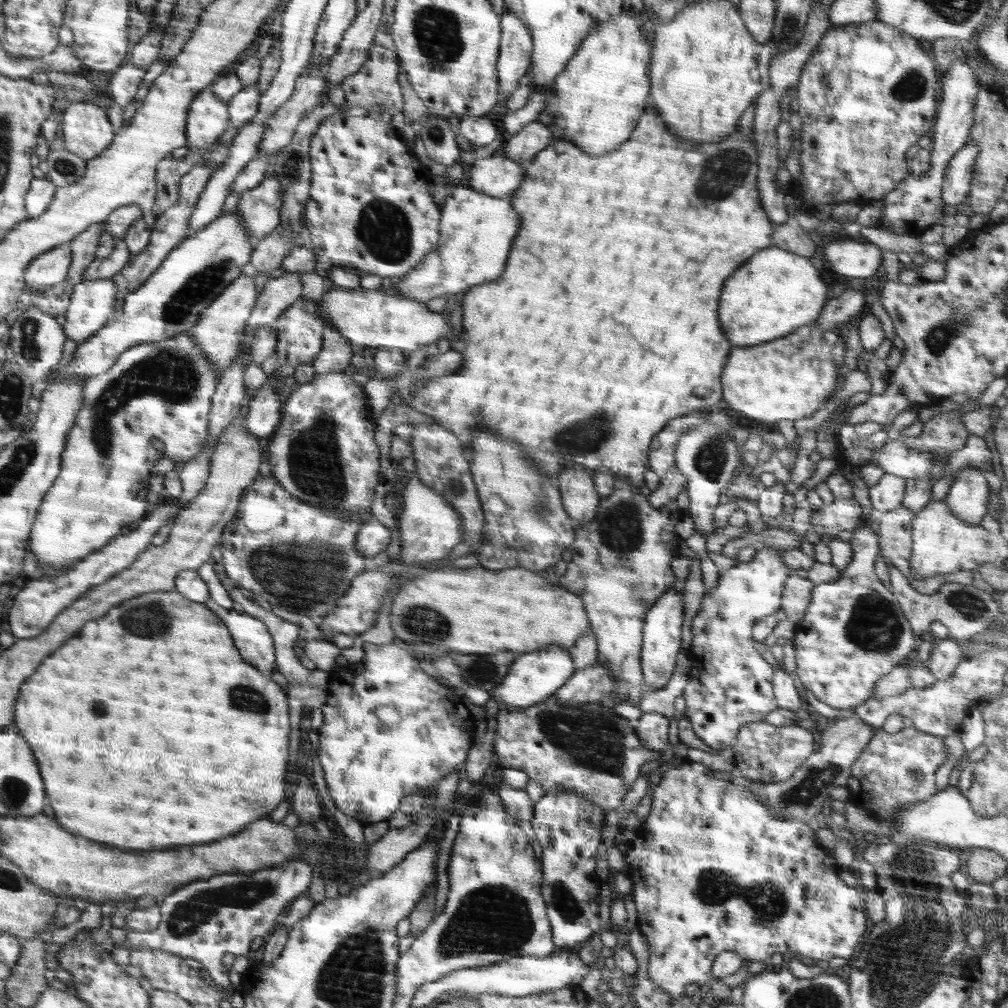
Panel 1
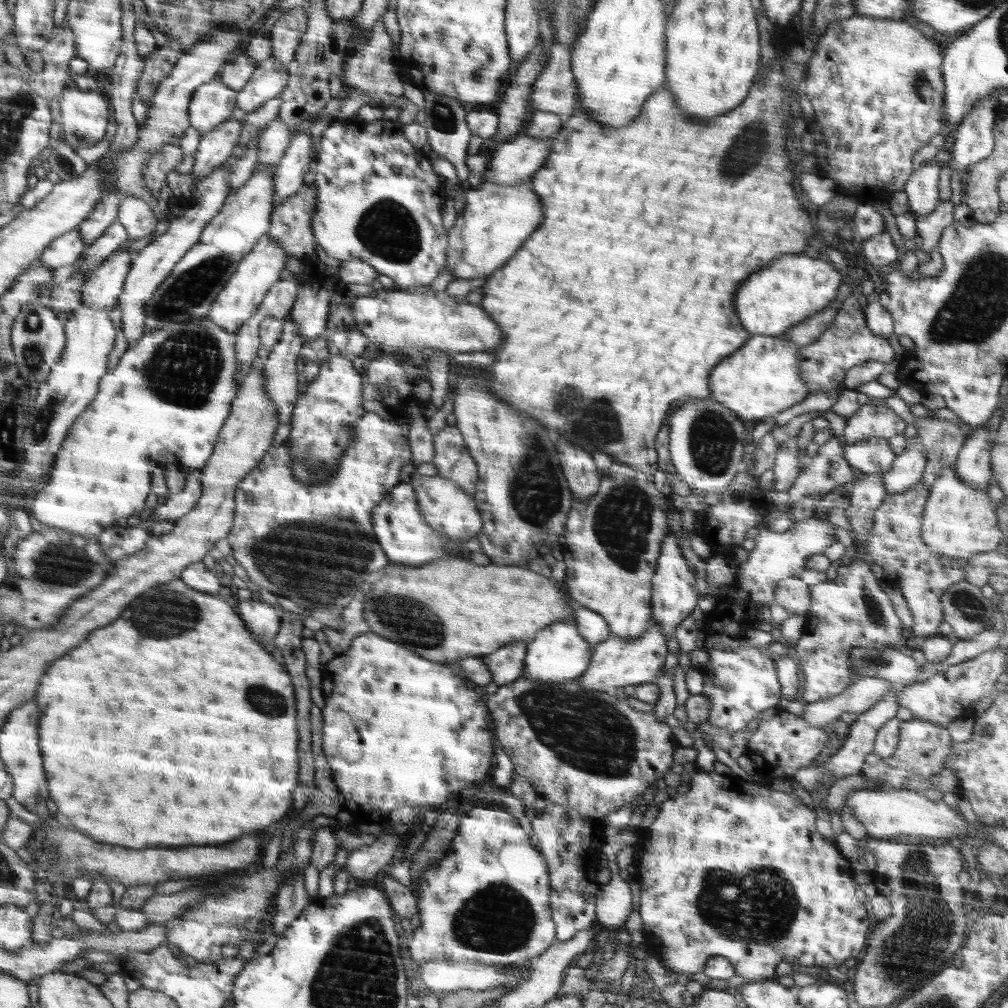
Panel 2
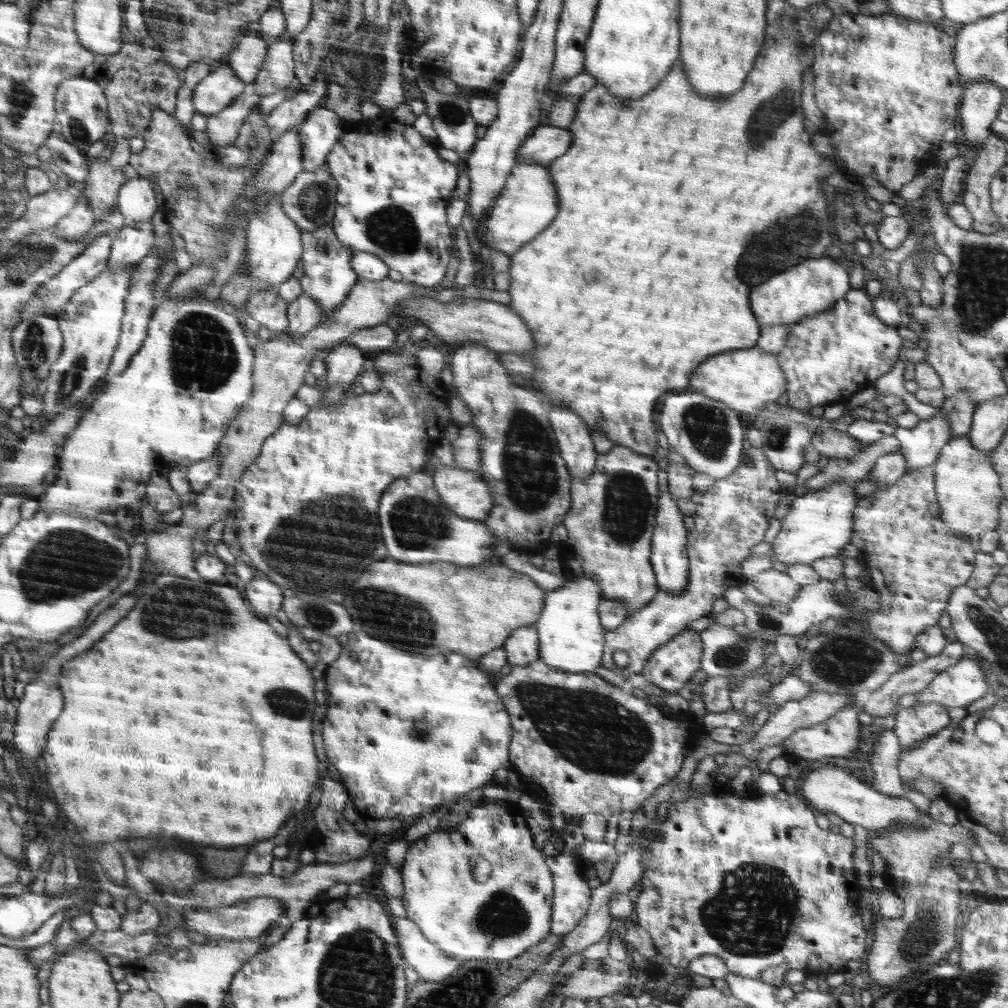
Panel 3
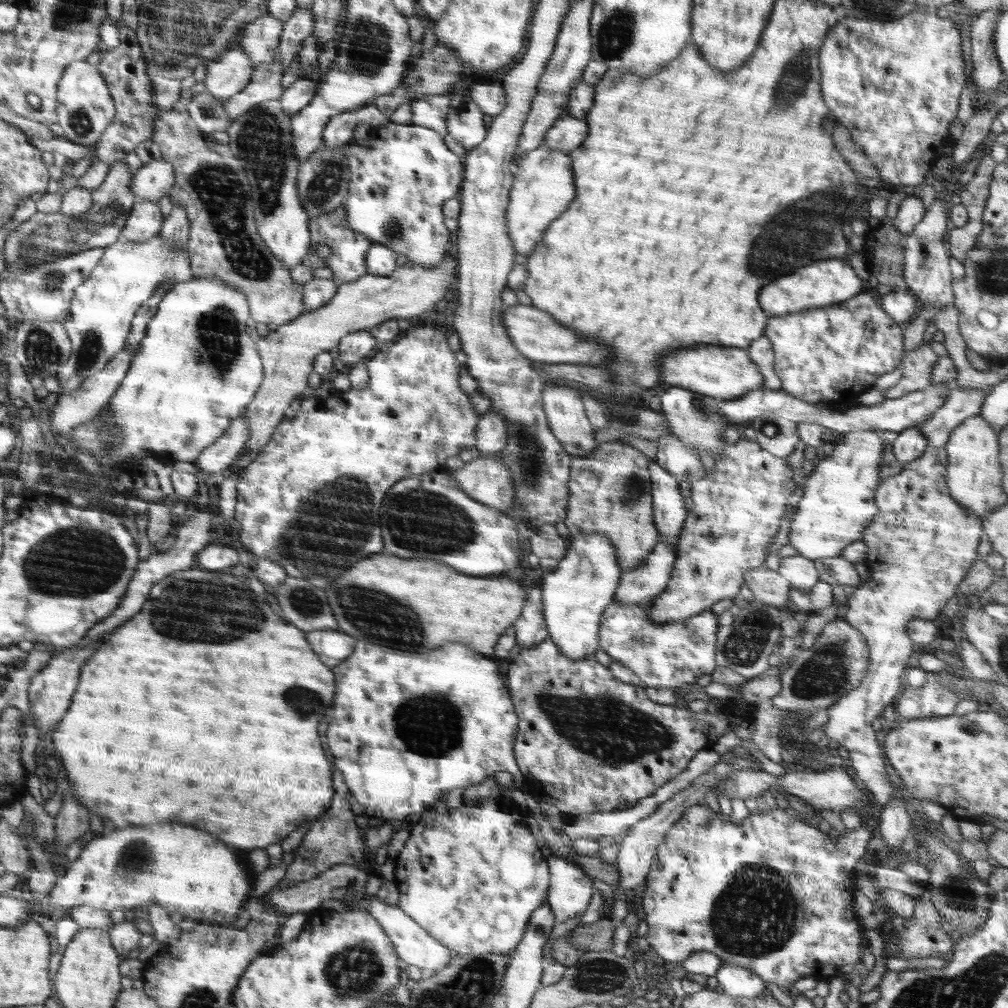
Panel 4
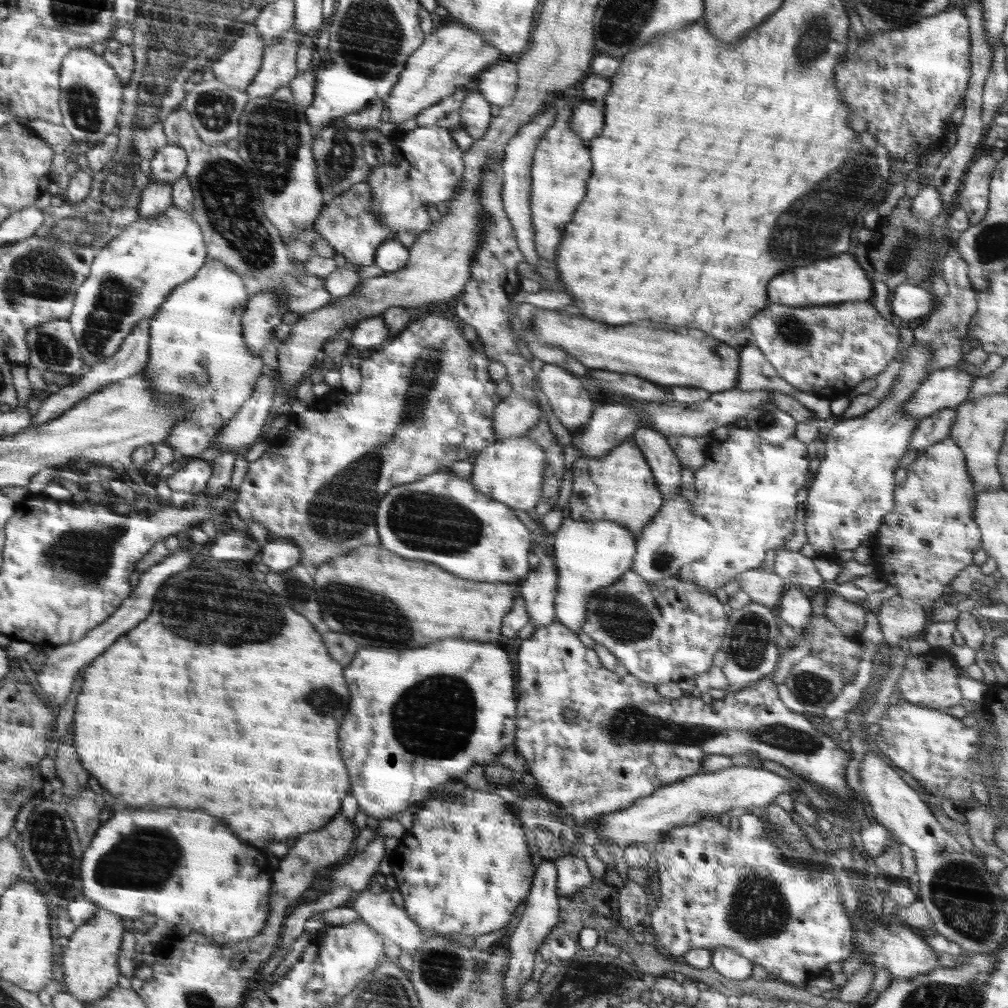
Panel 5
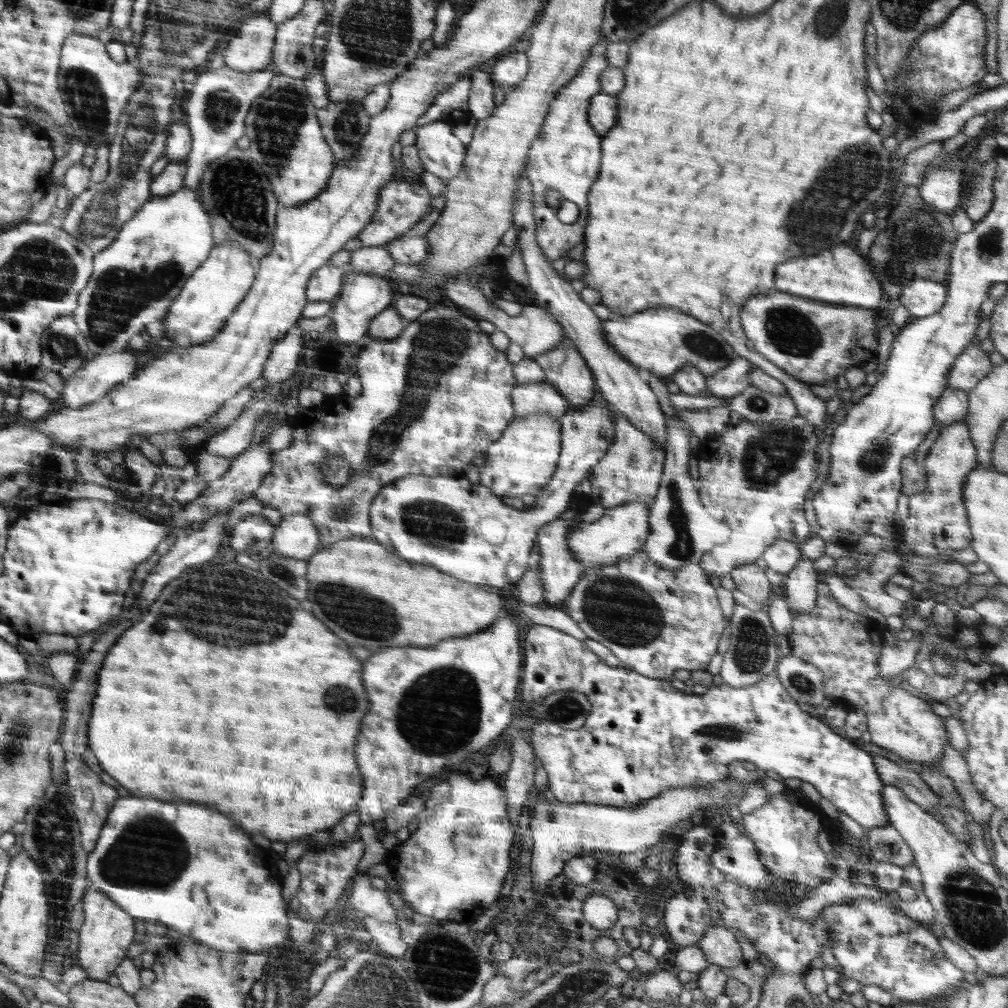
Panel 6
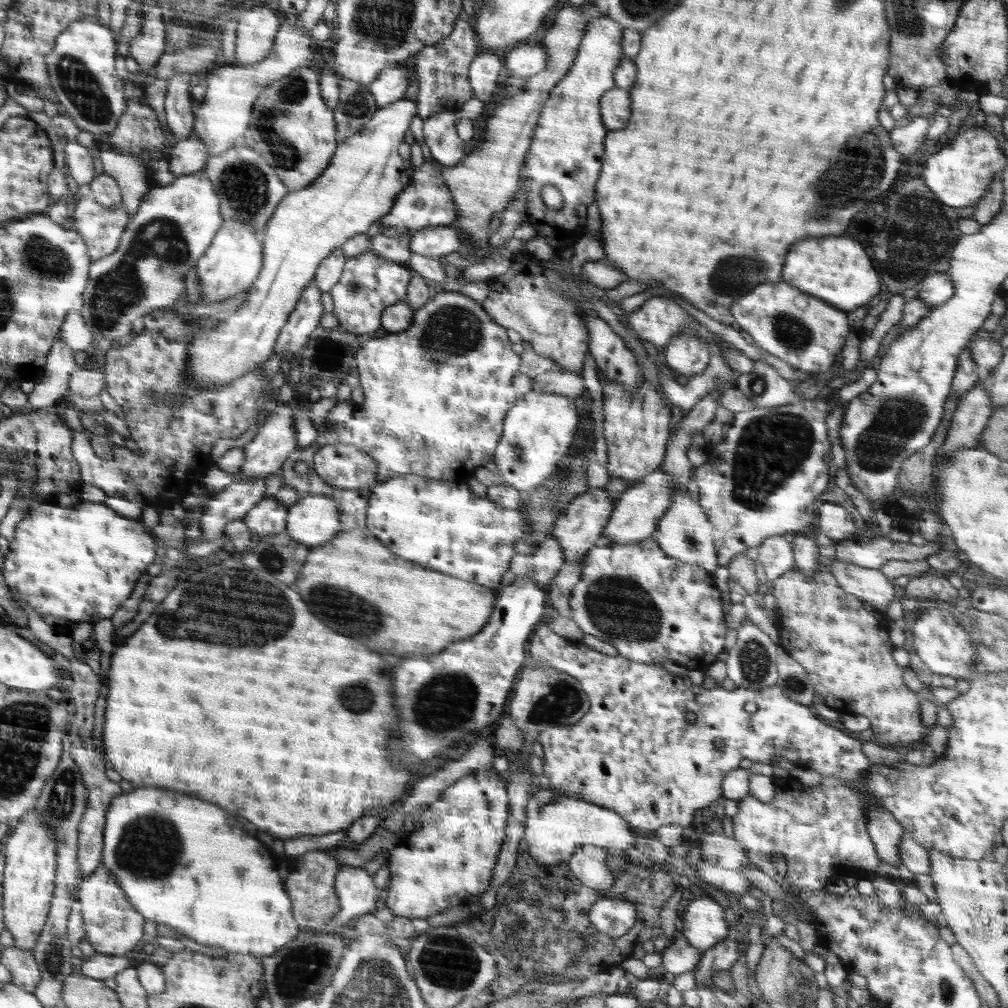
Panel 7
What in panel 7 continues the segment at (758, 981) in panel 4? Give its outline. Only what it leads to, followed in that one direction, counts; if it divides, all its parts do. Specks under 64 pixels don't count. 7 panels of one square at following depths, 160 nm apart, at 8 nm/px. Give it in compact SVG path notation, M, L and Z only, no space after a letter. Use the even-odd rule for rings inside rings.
M698 897L690 901L686 907L683 919L683 936L694 948L701 952L712 948L726 940L728 923L726 923L725 909L723 909L712 897Z

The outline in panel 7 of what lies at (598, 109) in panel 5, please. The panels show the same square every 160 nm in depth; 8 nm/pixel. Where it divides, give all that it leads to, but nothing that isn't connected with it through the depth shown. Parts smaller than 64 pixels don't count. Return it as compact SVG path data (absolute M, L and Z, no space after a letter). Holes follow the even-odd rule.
M614 87L600 97L601 119L609 131L620 130L628 124L630 104L629 89Z

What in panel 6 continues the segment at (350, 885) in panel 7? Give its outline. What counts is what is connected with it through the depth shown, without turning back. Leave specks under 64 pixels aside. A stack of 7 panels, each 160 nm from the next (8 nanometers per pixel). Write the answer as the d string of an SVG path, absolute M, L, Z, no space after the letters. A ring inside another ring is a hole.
M356 874L348 893L346 906L377 918L380 922L395 922L401 914L392 907L387 892L372 887L368 874Z

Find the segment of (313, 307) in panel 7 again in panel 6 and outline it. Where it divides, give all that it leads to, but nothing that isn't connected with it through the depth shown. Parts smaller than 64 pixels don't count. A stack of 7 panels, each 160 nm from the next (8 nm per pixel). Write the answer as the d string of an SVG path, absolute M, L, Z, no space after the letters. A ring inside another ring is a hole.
M298 325L293 326L287 337L272 349L271 357L268 358L267 369L263 370L263 378L266 384L282 383L292 376L302 350L303 330Z

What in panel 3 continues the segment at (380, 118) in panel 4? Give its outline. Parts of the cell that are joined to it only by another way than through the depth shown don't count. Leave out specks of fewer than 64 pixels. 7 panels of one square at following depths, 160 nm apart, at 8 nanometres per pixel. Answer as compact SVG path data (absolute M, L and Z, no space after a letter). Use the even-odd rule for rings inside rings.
M326 106L314 108L299 124L299 134L302 135L305 156L303 158L303 170L314 172L325 164L328 153L336 142L342 129L346 129L341 123L340 117Z

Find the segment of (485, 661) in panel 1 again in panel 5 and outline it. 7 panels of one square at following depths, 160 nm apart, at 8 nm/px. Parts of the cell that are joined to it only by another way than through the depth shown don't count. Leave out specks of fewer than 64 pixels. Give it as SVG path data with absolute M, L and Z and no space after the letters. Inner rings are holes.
M535 545L534 552L540 557L540 564L529 572L517 592L525 600L529 620L540 628L555 622L555 594L559 575L551 549Z

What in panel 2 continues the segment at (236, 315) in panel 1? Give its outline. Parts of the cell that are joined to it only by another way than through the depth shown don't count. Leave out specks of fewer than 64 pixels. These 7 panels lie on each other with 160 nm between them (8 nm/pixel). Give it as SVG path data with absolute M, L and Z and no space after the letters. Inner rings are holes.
M268 234L264 235L264 238L256 242L252 252L239 263L235 275L215 298L207 317L216 326L222 326L224 331L236 334L245 321L254 316L256 309L262 304L263 298L267 296L272 286L279 282L290 257L282 244L276 243L274 239L268 239Z

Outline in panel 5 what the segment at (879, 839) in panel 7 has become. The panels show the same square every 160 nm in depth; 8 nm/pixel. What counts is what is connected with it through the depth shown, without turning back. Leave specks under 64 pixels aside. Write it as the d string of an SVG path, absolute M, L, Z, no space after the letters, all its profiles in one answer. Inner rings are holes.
M556 622L536 628L528 639L522 640L517 657L514 745L542 788L544 798L566 810L574 819L576 829L583 829L587 820L598 815L628 808L635 800L650 796L661 786L703 772L701 766L708 755L756 754L760 762L779 763L820 785L840 798L842 808L849 813L848 806L856 802L856 795L845 777L852 754L838 747L828 735L818 732L804 714L788 710L779 699L772 678L764 676L754 687L726 693L723 699L713 700L712 704L705 704L700 696L682 696L672 702L660 697L656 686L650 682L632 674L620 677L612 673L600 664L599 656L591 646L585 645L578 635ZM566 709L576 713L572 722L562 718Z

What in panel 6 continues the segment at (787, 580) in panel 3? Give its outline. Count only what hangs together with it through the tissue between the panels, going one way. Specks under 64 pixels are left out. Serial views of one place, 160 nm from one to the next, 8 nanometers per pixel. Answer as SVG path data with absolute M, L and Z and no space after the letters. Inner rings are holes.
M756 563L743 564L732 569L731 576L737 589L754 600L770 600L772 587L764 569Z

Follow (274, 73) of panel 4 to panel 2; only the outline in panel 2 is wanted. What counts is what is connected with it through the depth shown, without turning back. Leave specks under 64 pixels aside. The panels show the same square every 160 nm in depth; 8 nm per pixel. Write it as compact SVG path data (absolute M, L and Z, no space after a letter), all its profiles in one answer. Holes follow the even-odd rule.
M231 117L201 135L191 171L198 183L229 158L240 133L241 123Z

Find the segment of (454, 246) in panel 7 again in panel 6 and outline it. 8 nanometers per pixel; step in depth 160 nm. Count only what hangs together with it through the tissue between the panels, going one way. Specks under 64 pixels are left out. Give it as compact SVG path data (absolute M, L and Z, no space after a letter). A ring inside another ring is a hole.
M414 234L402 235L388 242L385 247L394 263L414 265L426 260L430 245L424 237Z

